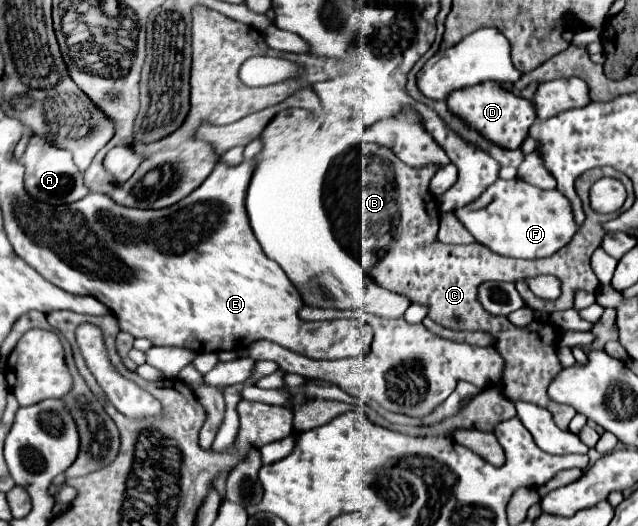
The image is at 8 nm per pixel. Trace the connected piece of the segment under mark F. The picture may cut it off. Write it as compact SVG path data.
M498 179L492 187L492 201L482 209L462 207L456 211L460 221L466 229L474 235L476 241L490 247L492 251L508 257L522 257L522 259L536 259L548 257L570 243L578 225L574 223L570 201L558 191L544 191L532 187L520 179L502 181Z

